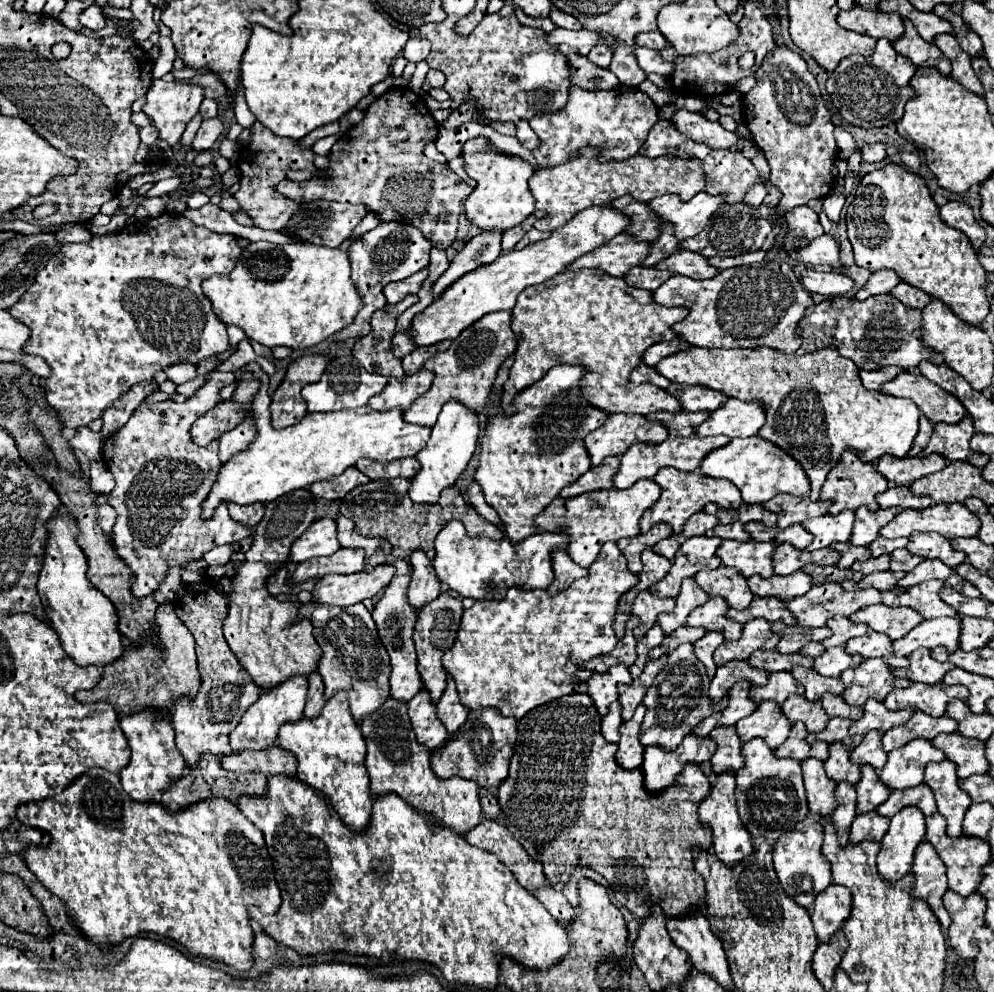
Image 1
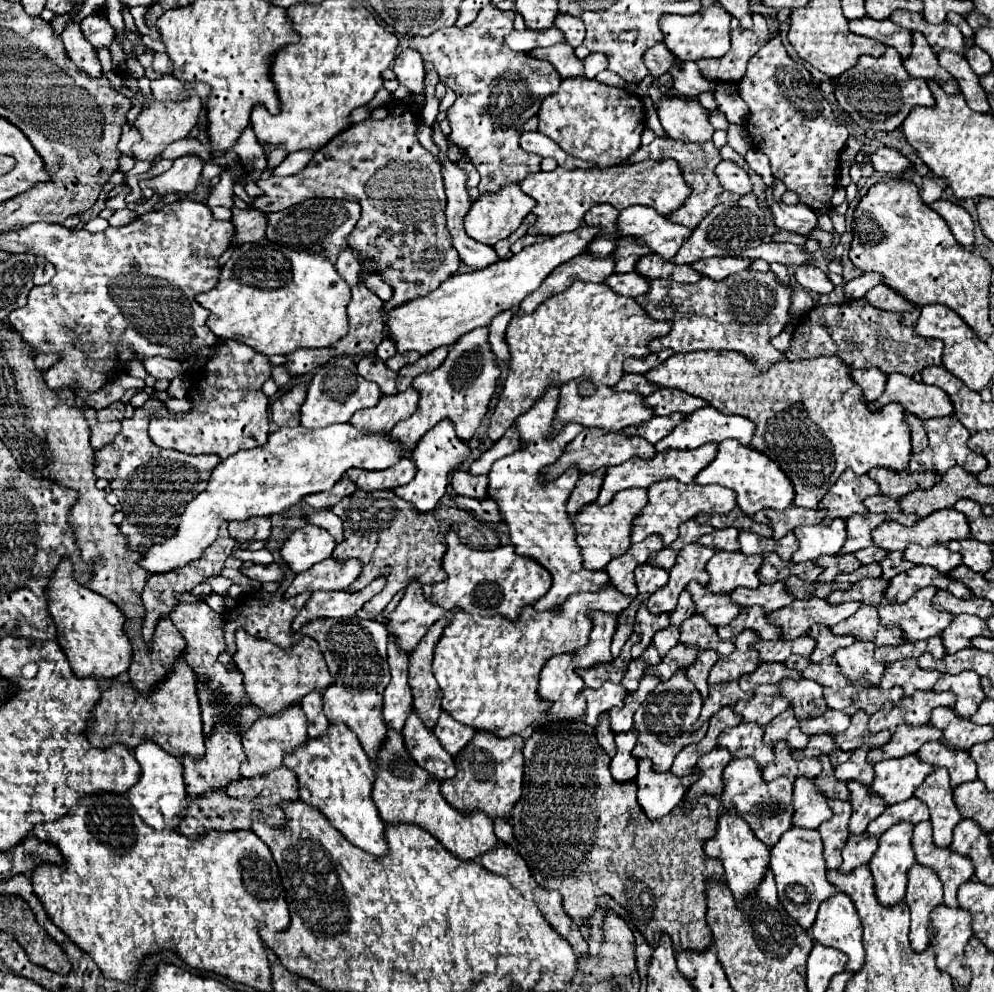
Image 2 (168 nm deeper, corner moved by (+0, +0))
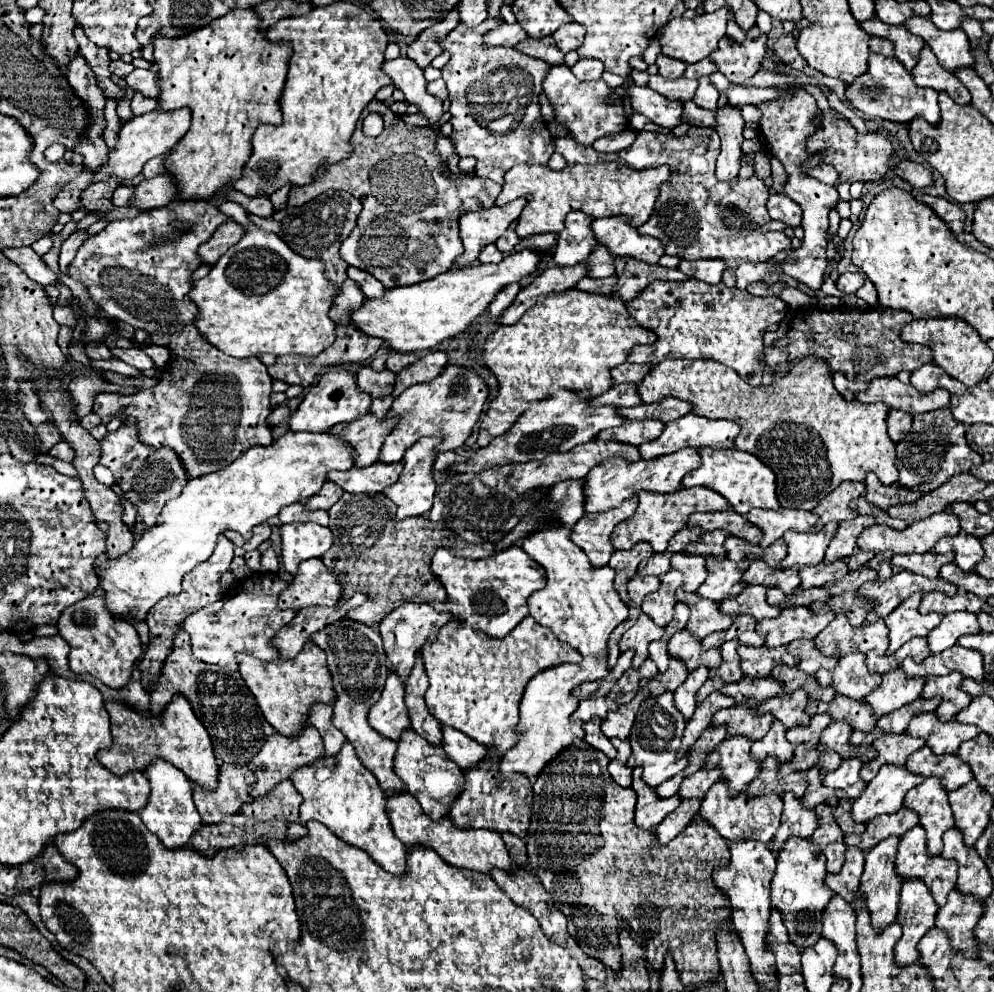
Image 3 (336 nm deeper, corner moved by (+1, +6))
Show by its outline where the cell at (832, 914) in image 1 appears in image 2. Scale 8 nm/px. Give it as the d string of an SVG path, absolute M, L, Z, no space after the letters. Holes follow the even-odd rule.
M841 891L821 903L817 919L811 927L811 935L817 943L839 949L849 957L845 969L851 973L857 973L861 963L865 963L861 933L863 927L859 923L859 915L851 899Z

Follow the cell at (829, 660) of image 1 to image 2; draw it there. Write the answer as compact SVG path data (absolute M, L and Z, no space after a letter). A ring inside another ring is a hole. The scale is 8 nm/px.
M833 657L825 659L823 663L807 663L807 667L801 673L805 679L813 679L817 683L821 683L823 687L833 687L833 689L841 689L845 685L849 685L849 679L845 679L845 675L839 671L839 665Z

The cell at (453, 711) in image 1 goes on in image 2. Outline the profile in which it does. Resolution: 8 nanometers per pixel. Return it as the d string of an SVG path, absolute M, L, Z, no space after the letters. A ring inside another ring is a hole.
M441 713L437 727L433 731L441 743L441 747L445 747L445 751L449 755L461 753L465 749L465 743L469 743L469 739L473 739L475 731L471 727L463 727L461 723L453 721L453 717L449 717L447 713Z

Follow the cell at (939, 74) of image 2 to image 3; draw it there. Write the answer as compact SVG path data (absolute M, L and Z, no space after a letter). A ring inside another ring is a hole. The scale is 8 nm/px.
M928 45L922 47L920 59L916 67L910 71L910 75L918 87L932 87L936 91L946 91L956 103L962 105L970 103L968 89L954 77L954 73L940 67L936 55L932 53L932 49L928 49Z

